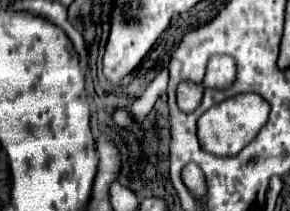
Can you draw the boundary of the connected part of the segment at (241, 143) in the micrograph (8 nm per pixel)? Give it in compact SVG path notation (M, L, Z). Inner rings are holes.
M257 93L239 94L211 107L198 119L198 139L200 147L206 153L216 157L230 157L240 153L260 131L260 127L268 121L270 105Z

